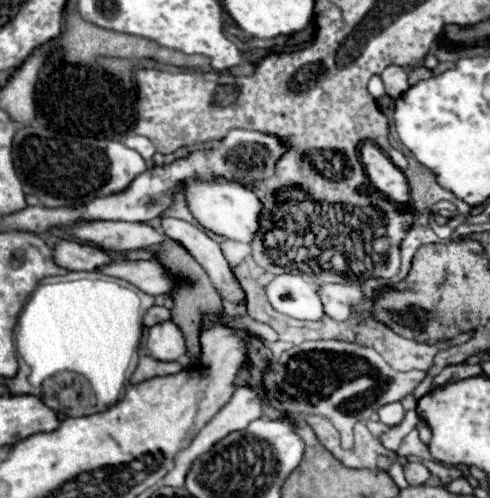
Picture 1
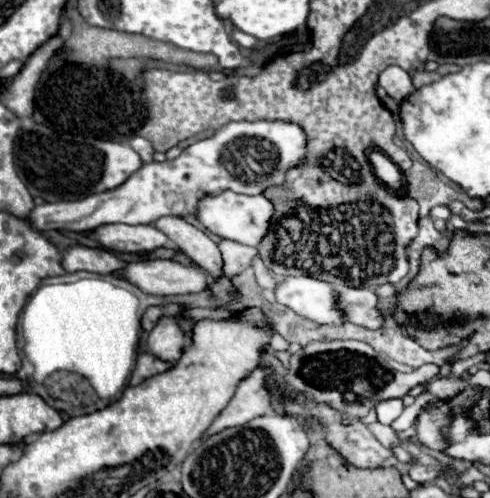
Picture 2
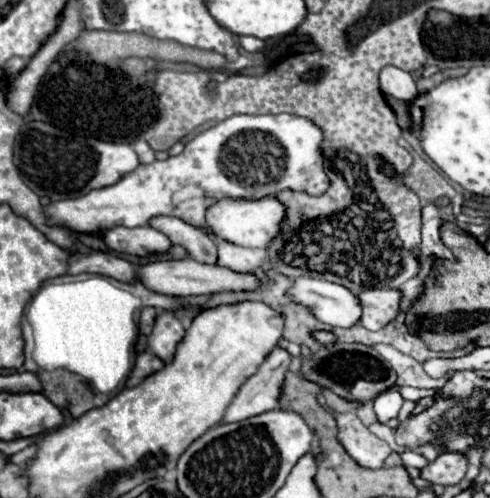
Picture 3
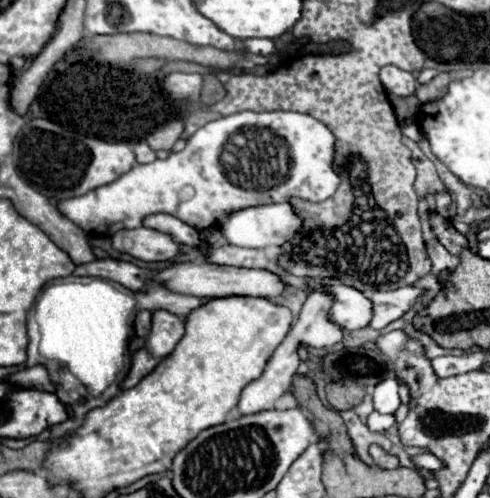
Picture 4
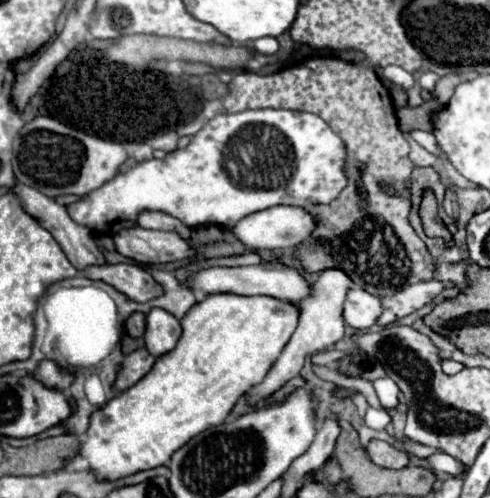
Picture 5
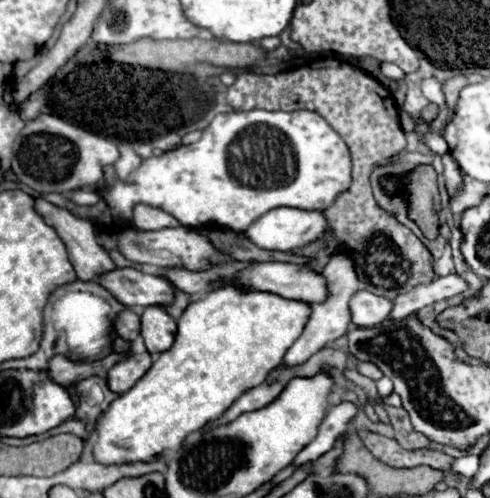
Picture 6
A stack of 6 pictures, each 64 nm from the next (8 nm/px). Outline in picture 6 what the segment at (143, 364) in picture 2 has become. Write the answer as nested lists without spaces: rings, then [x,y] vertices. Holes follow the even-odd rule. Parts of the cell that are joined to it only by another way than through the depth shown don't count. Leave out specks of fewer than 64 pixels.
[[[148,352],[142,354],[128,354],[118,364],[108,370],[108,386],[116,394],[124,394],[130,390],[152,366],[152,358]]]

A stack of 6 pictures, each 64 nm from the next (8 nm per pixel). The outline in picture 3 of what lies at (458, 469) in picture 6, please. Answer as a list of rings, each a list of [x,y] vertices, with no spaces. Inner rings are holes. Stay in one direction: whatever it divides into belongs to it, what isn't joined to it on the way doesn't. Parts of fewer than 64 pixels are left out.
[[[410,450],[402,452],[400,458],[402,458],[402,464],[404,464],[406,468],[408,468],[408,466],[412,466],[412,468],[424,468],[424,466],[428,464],[428,460],[426,460],[424,456],[420,456],[420,454],[416,454],[416,452],[410,452]]]

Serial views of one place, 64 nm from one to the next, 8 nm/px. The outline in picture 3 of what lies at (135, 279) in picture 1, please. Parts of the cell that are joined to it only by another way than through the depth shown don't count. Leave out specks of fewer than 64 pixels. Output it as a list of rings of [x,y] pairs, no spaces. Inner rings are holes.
[[[192,258],[184,260],[156,260],[136,268],[136,280],[144,284],[148,290],[166,294],[166,296],[196,296],[196,294],[216,294],[224,290],[254,290],[258,286],[258,278],[254,274],[238,274],[222,266],[200,264]]]

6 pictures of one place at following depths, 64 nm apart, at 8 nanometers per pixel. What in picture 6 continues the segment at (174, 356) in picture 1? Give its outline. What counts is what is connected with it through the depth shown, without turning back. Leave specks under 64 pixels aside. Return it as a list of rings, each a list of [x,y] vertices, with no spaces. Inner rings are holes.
[[[146,306],[142,312],[142,338],[150,354],[166,352],[176,338],[176,320],[160,306]]]

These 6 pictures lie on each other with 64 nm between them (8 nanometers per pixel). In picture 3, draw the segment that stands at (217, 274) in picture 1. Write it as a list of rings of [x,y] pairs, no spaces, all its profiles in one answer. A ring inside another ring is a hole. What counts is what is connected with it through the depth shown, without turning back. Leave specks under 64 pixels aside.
[[[156,216],[150,220],[150,226],[164,232],[172,244],[182,246],[192,260],[202,264],[216,264],[216,242],[204,230],[194,228],[176,216]]]

